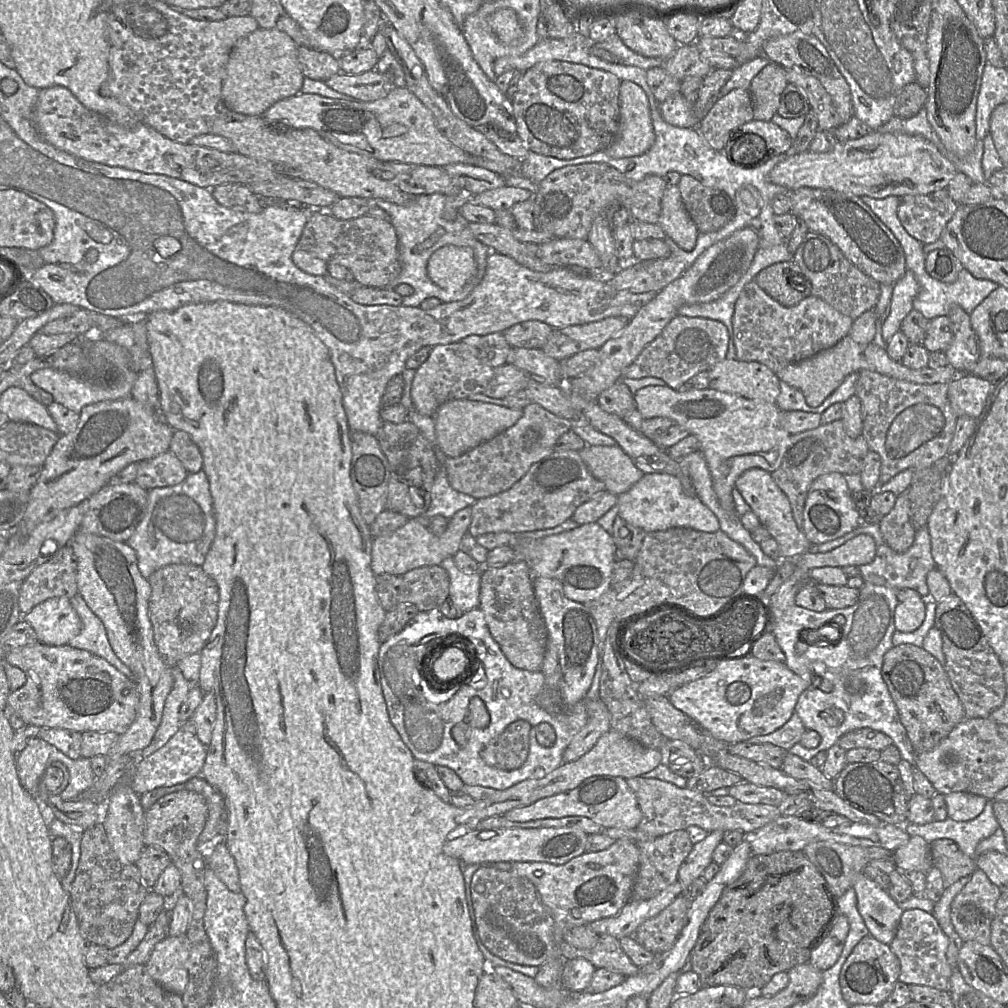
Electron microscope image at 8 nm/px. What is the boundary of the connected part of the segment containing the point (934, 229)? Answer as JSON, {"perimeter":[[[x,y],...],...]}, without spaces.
{"perimeter":[[[947,189],[900,198],[898,218],[905,230],[922,244],[938,239],[958,208]]]}

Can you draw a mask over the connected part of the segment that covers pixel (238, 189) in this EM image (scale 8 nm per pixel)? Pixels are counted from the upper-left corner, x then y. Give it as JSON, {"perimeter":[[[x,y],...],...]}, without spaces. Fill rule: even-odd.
{"perimeter":[[[227,183],[210,189],[213,196],[221,205],[240,212],[259,213],[263,203],[253,194],[248,185]]]}

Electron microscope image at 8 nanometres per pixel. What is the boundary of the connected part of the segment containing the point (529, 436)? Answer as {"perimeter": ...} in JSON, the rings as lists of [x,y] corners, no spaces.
{"perimeter":[[[530,402],[522,409],[521,418],[510,428],[456,458],[444,461],[450,486],[476,500],[495,496],[511,488],[536,462],[554,450],[557,439],[570,430],[572,421]]]}

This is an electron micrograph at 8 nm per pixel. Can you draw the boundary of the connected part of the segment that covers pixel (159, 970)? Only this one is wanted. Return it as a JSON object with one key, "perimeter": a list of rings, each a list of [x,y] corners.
{"perimeter":[[[184,935],[166,936],[159,941],[145,967],[149,975],[163,988],[182,995],[188,984],[186,967],[190,954],[190,942]]]}

